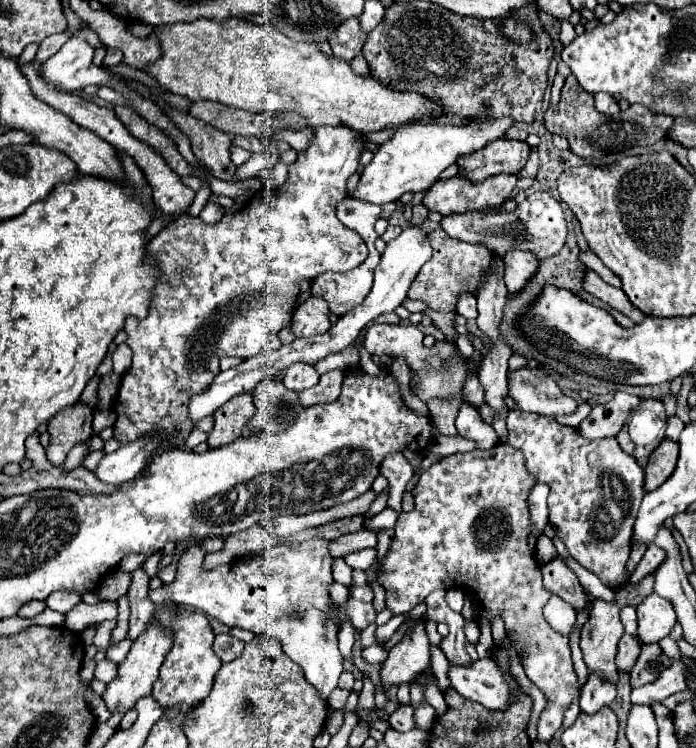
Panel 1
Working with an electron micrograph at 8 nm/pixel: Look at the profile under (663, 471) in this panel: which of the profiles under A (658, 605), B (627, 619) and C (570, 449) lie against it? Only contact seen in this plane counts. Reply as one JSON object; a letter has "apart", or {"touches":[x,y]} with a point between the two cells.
{"A":"apart","B":"apart","C":{"touches":[643,478]}}

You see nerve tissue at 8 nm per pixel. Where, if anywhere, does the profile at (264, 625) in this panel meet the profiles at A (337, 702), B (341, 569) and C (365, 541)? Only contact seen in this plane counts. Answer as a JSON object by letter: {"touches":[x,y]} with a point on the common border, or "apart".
{"A":{"touches":[330,693]},"B":{"touches":[331,570]},"C":{"touches":[329,550]}}

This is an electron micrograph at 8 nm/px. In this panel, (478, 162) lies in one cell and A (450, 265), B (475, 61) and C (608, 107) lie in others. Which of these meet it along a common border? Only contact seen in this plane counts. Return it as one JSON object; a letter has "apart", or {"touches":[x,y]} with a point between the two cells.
{"A":"apart","B":"apart","C":"apart"}

